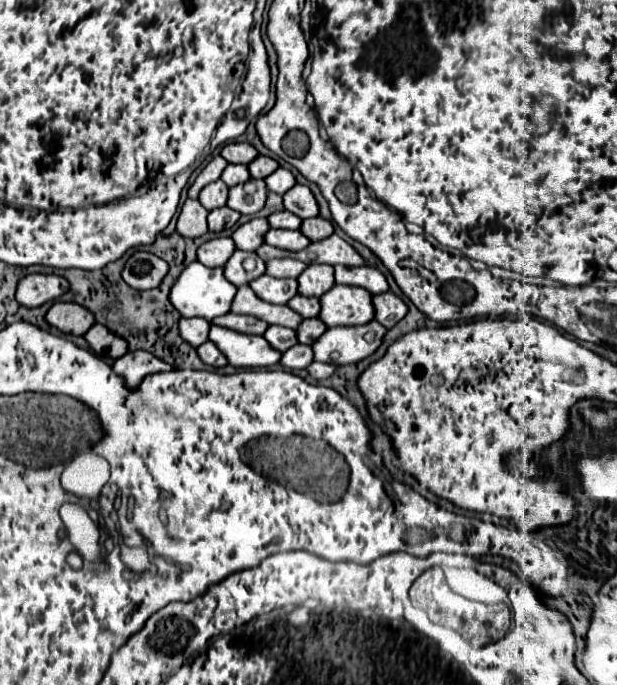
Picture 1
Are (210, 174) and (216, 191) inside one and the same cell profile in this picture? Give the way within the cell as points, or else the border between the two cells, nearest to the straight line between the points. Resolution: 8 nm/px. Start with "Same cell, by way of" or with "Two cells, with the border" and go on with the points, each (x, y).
Two cells, with the border (198, 199), (200, 191), (205, 186), (207, 186), (207, 184), (210, 184), (211, 182), (215, 182), (215, 180), (220, 179)

